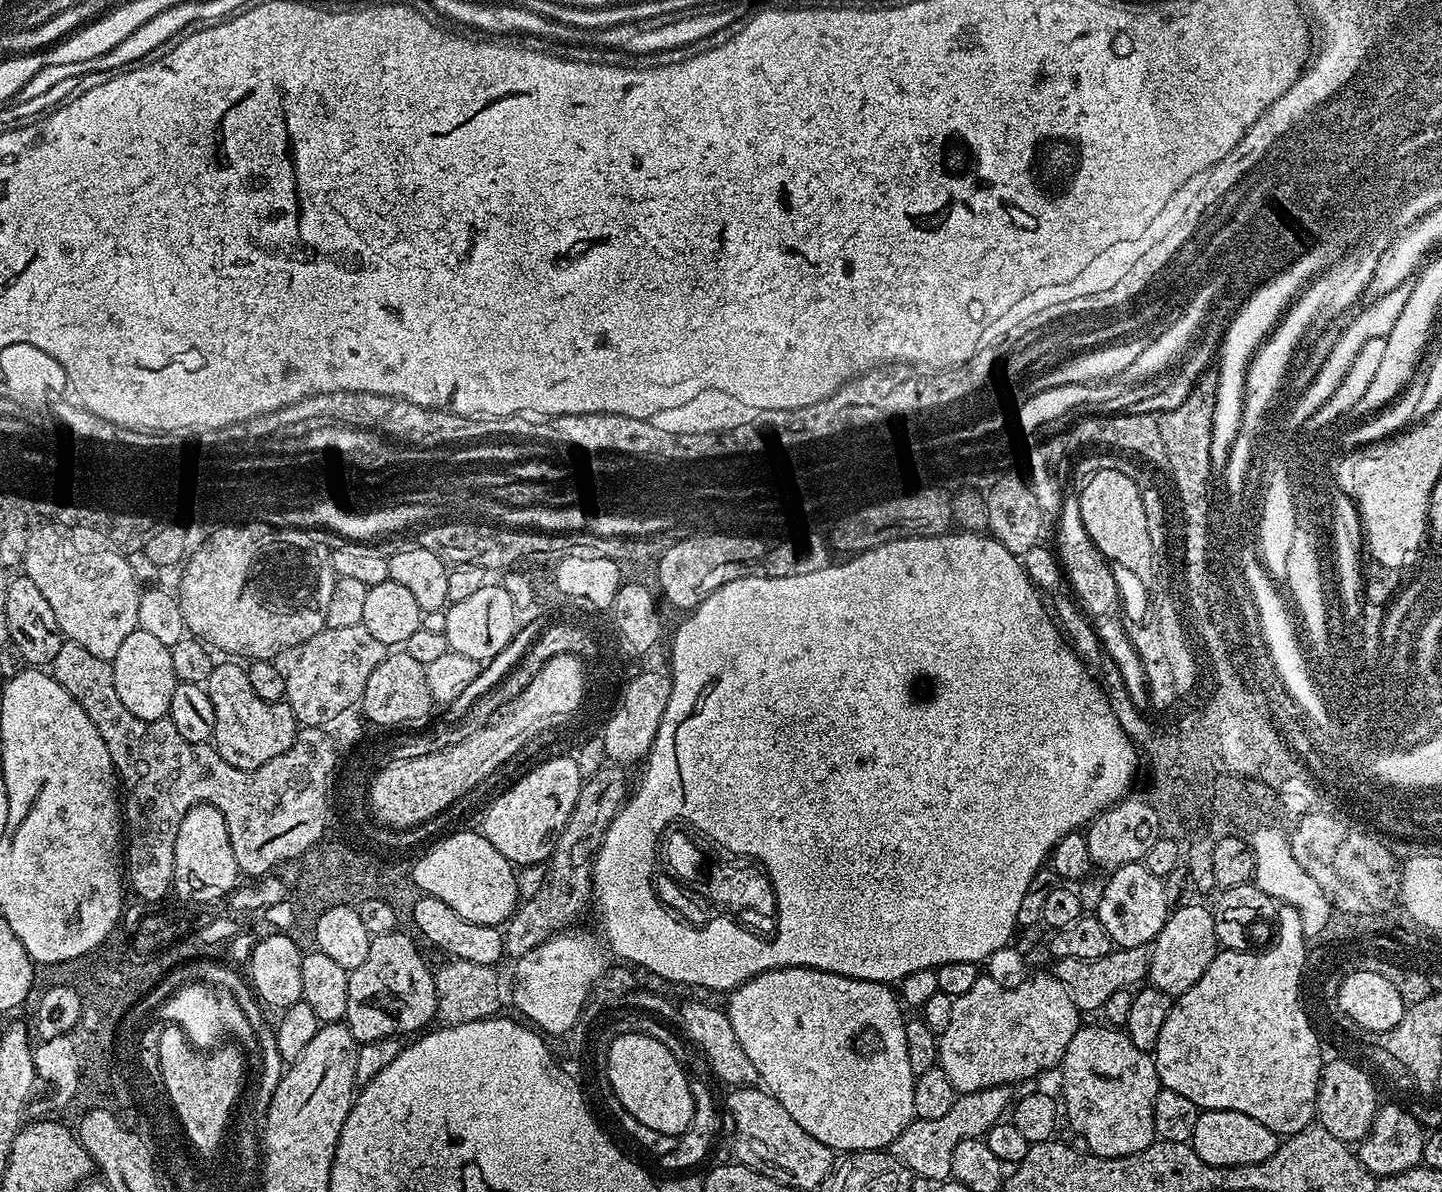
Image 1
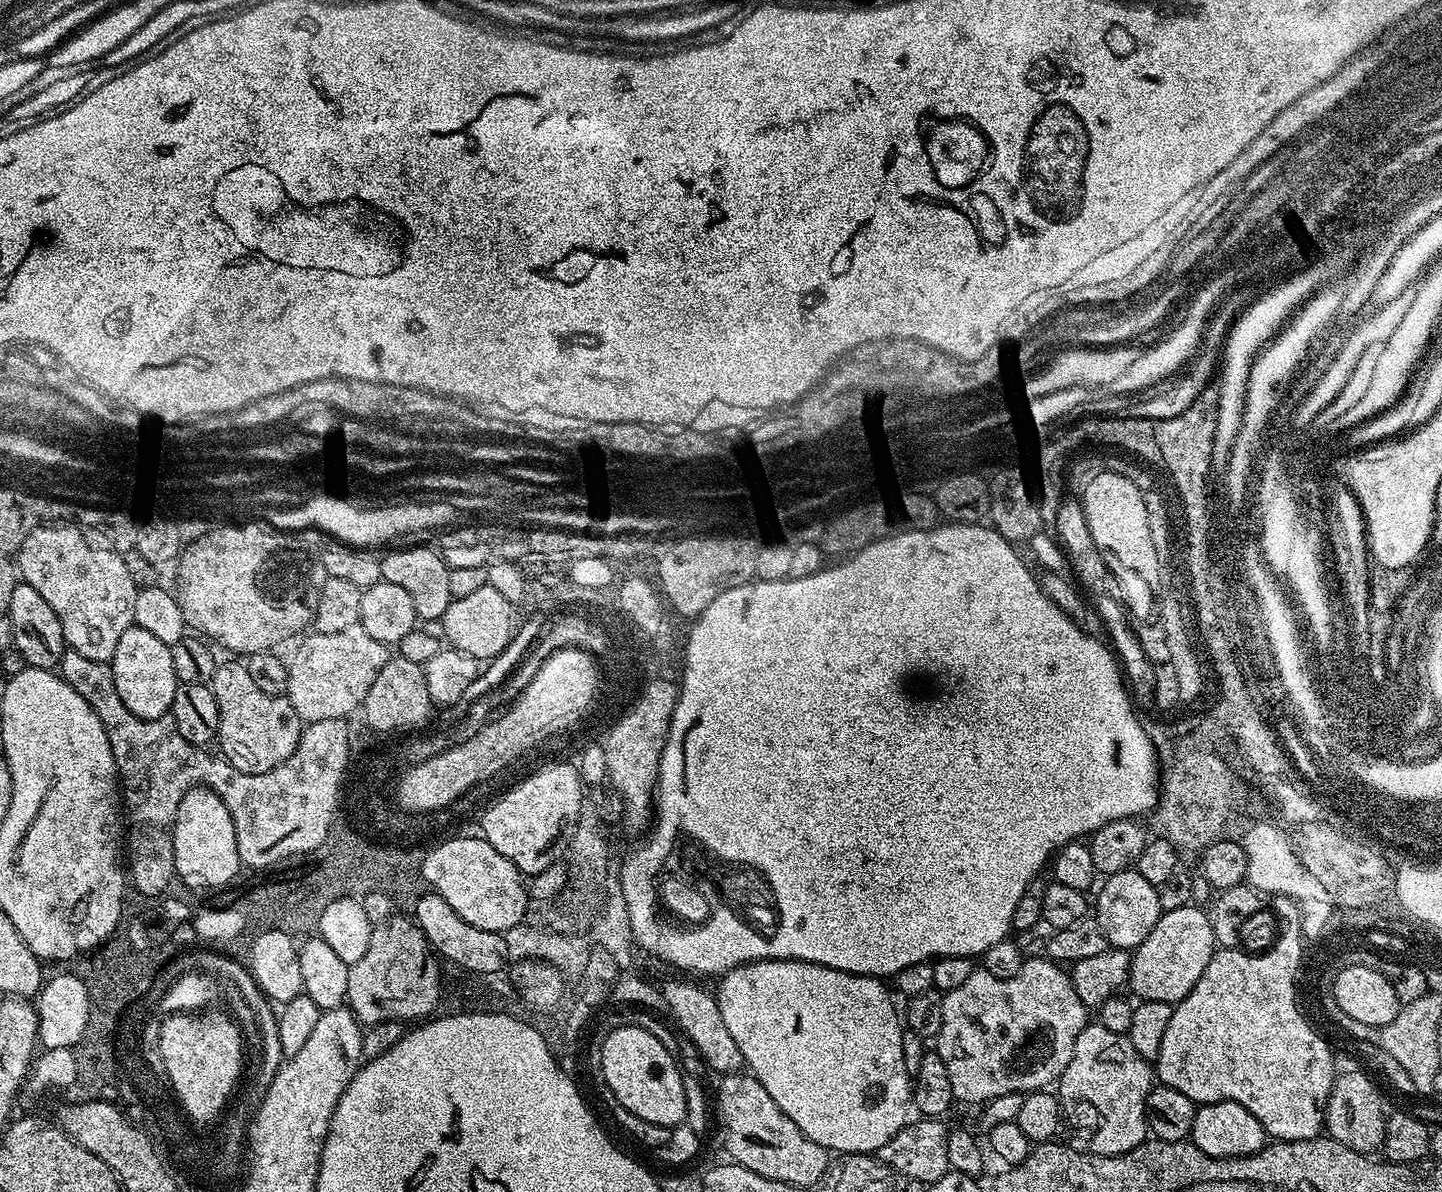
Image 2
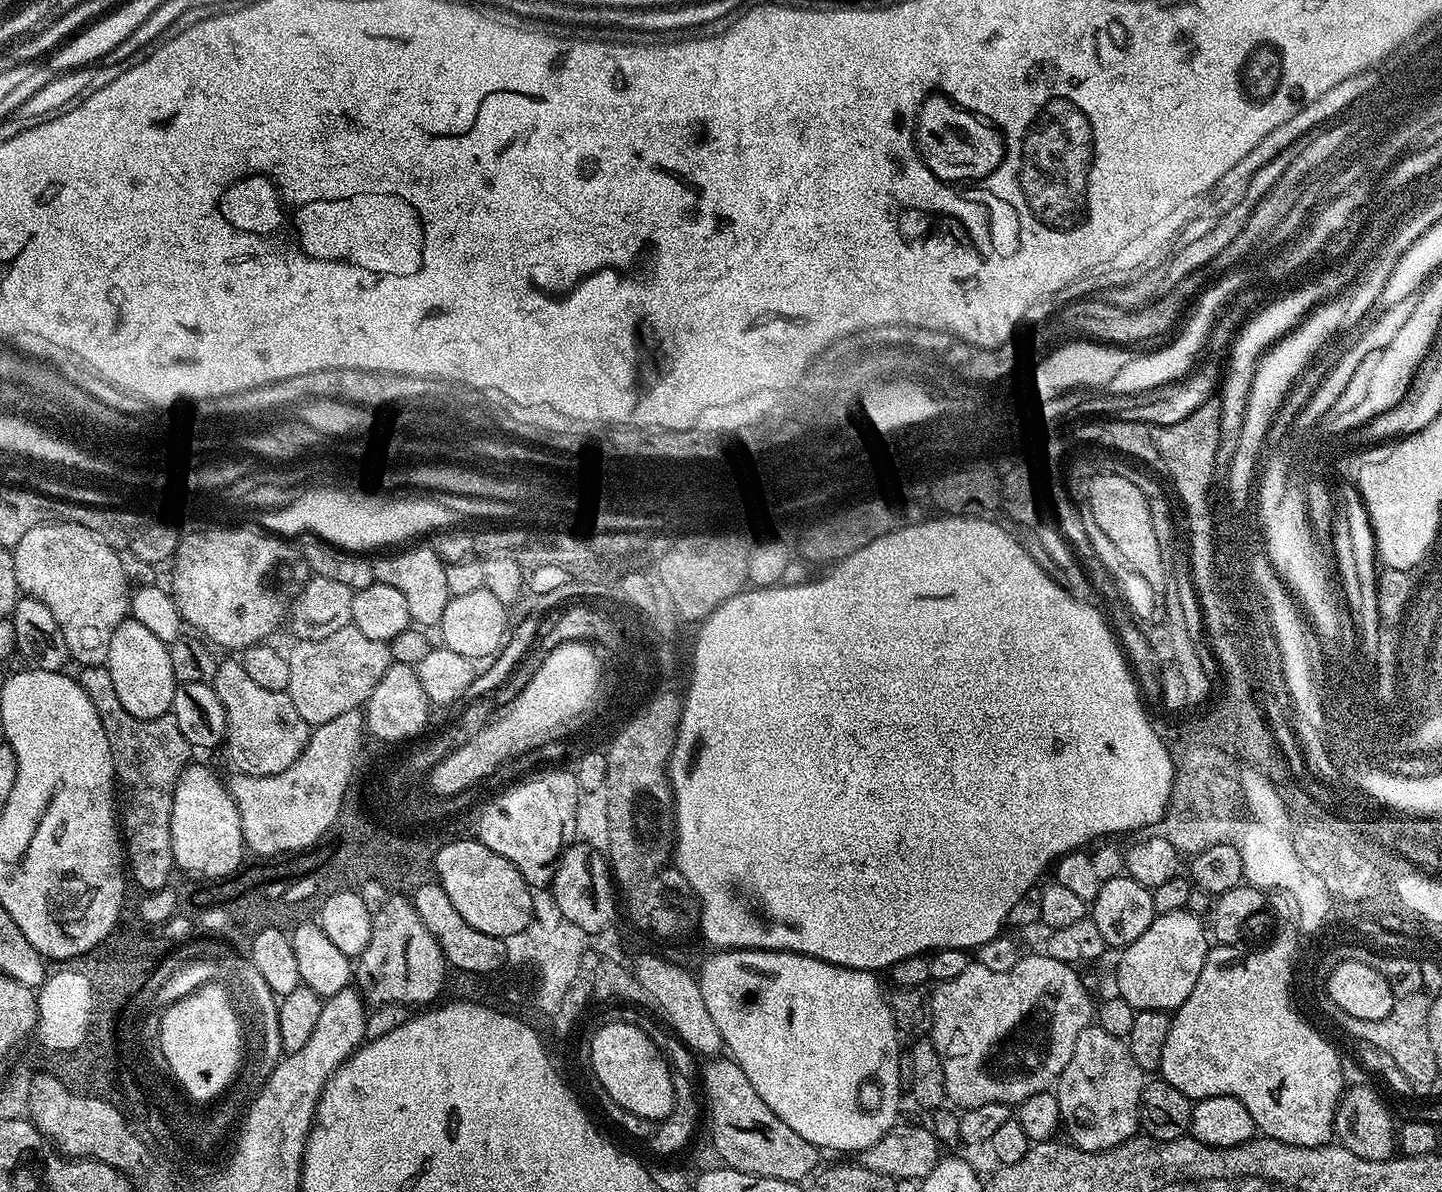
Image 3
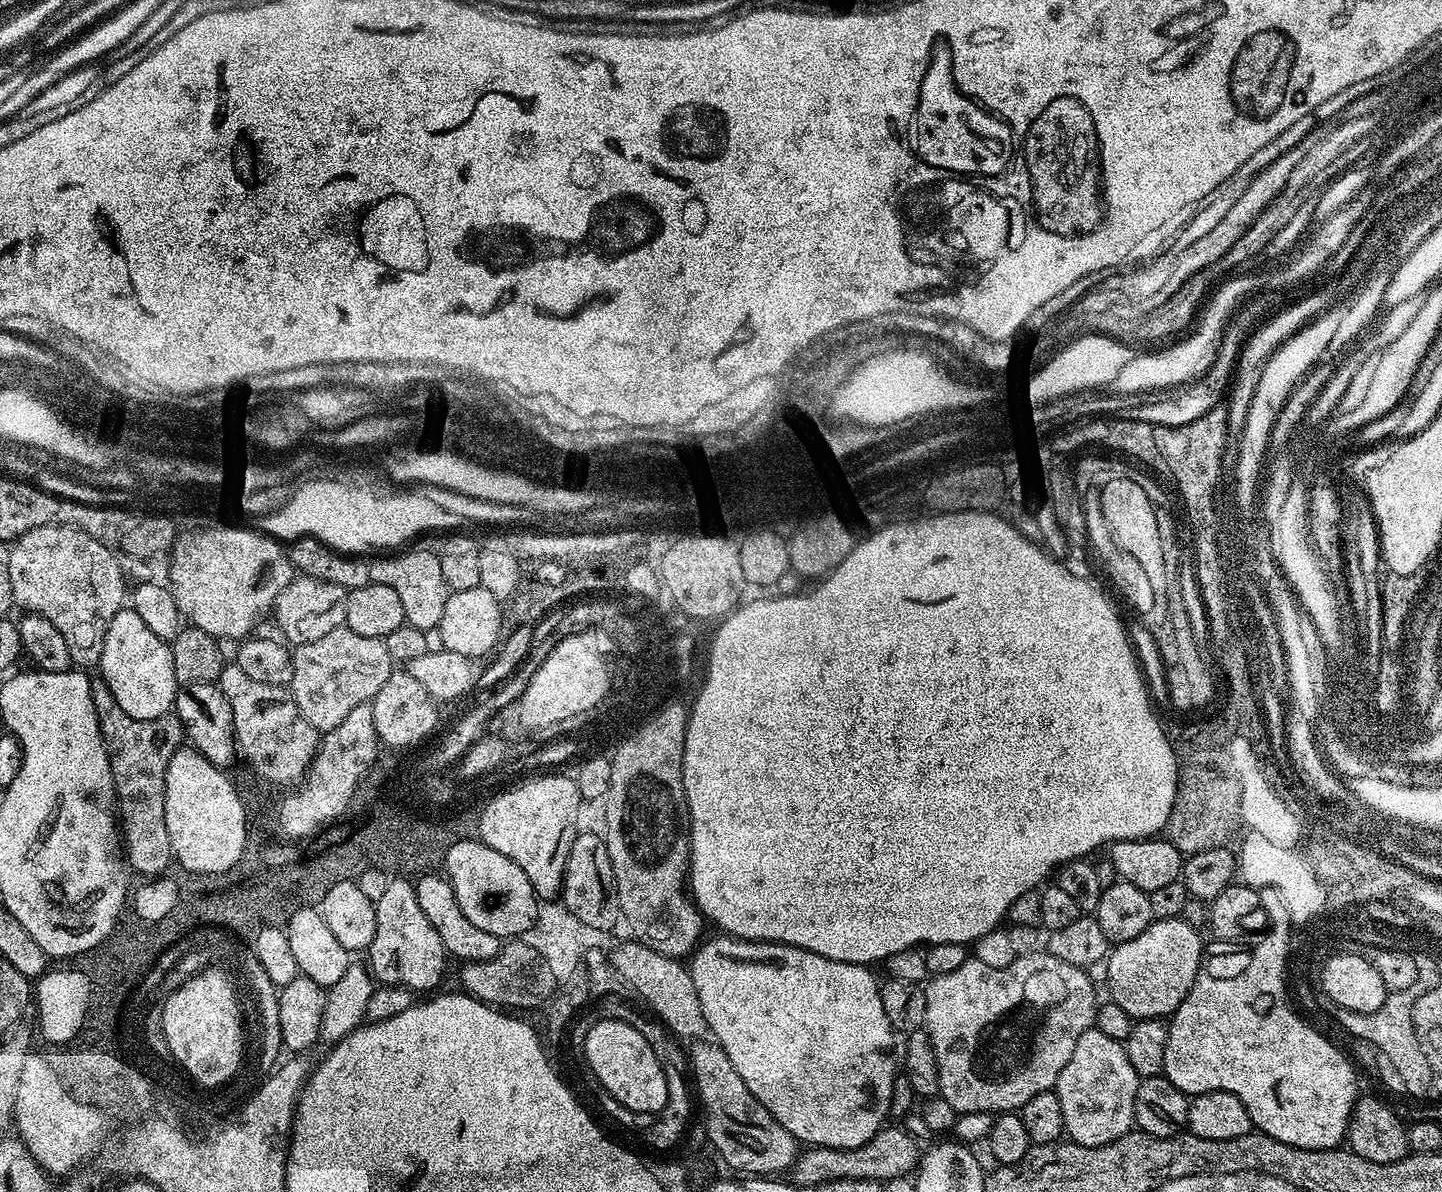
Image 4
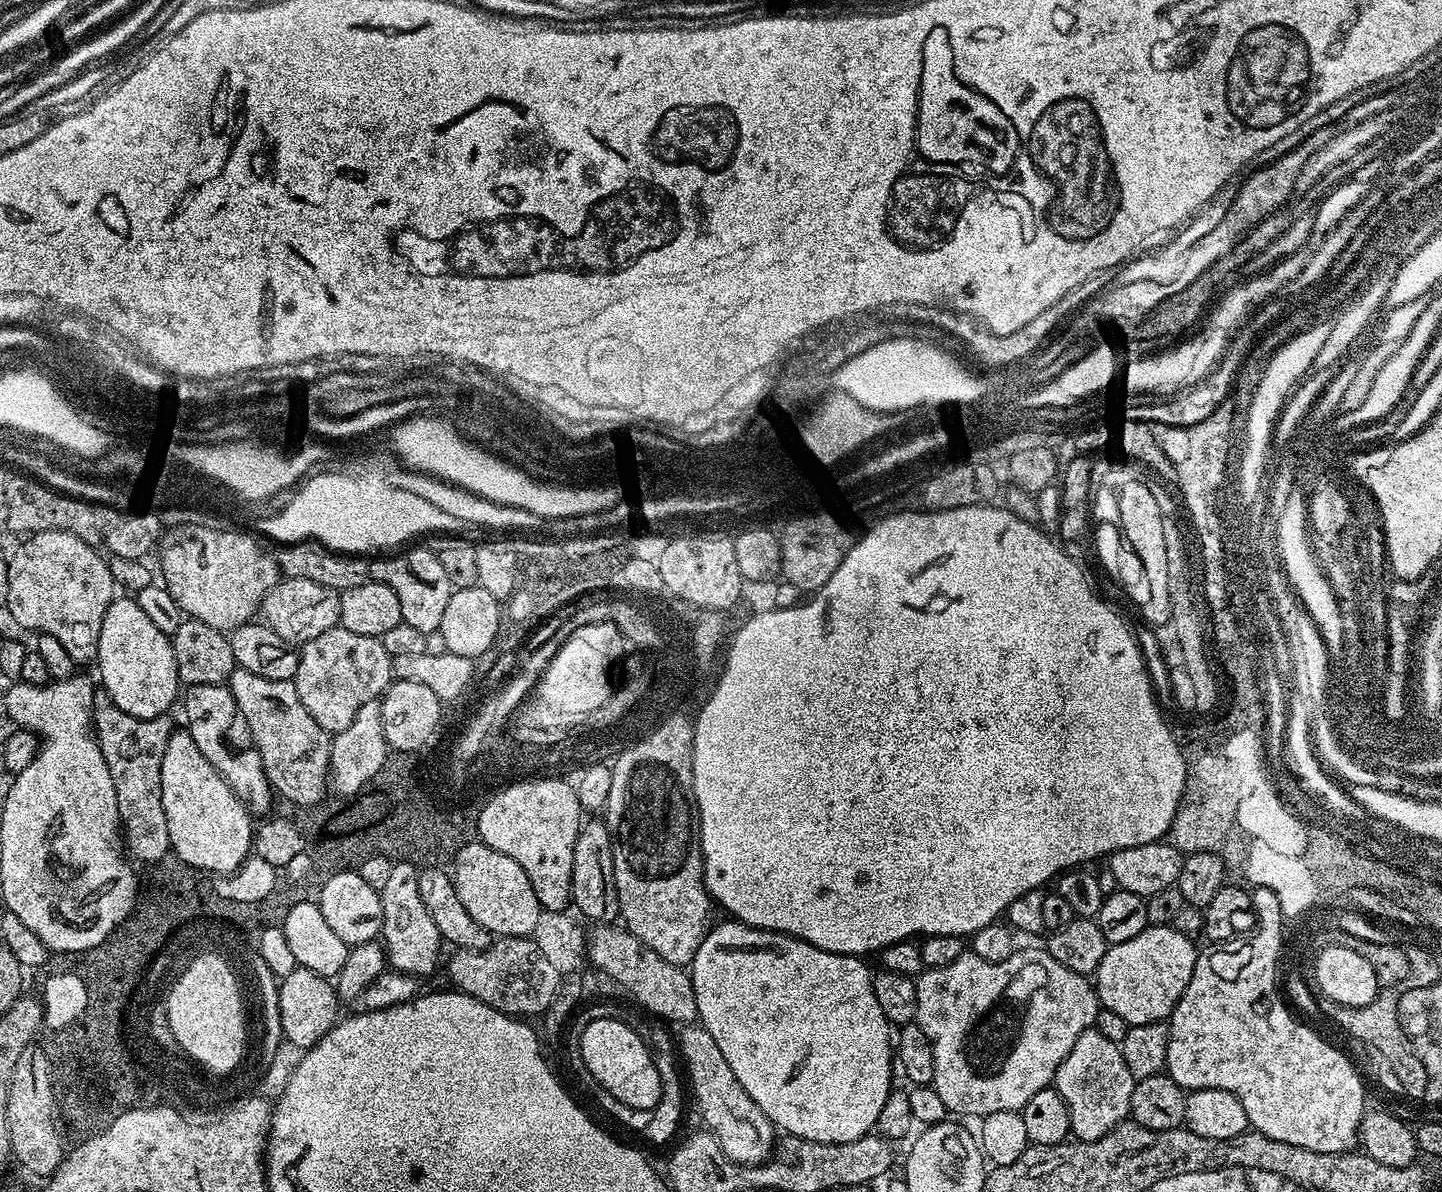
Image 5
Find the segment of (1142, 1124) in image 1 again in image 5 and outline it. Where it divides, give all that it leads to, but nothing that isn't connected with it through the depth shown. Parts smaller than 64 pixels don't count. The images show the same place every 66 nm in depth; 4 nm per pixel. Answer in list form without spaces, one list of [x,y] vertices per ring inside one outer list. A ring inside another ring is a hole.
[[[1094,1026],[1078,1034],[1078,1042],[1074,1042],[1070,1054],[1062,1058],[1062,1066],[1058,1066],[1054,1081],[1056,1092],[1068,1107],[1071,1135],[1077,1141],[1097,1140],[1125,1123],[1132,1110],[1130,1094],[1134,1094],[1136,1081],[1118,1044],[1098,1034]]]

